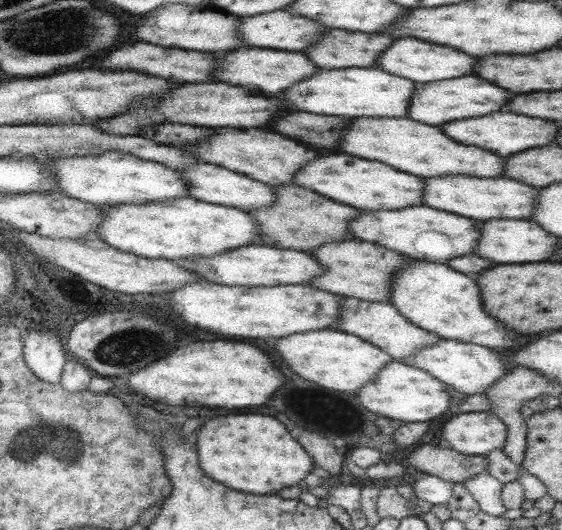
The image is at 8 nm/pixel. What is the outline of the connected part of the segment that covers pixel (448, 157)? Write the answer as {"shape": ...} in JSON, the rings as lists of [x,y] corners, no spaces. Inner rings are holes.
{"shape":[[[352,118],[342,137],[339,137],[338,151],[361,159],[390,164],[391,167],[422,178],[441,175],[471,175],[482,177],[503,177],[506,175],[506,161],[493,151],[455,143],[442,127],[421,123],[411,118]]]}

